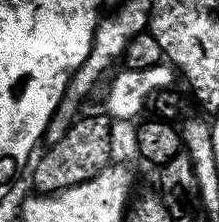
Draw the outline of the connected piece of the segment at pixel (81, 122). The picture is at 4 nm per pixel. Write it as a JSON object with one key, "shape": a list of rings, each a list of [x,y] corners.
{"shape":[[[103,112],[96,113],[93,117],[80,117],[73,120],[62,139],[51,142],[48,150],[35,158],[32,169],[32,185],[37,194],[55,194],[63,189],[82,184],[83,181],[98,175],[105,165],[113,160],[112,156],[112,126]]]}

